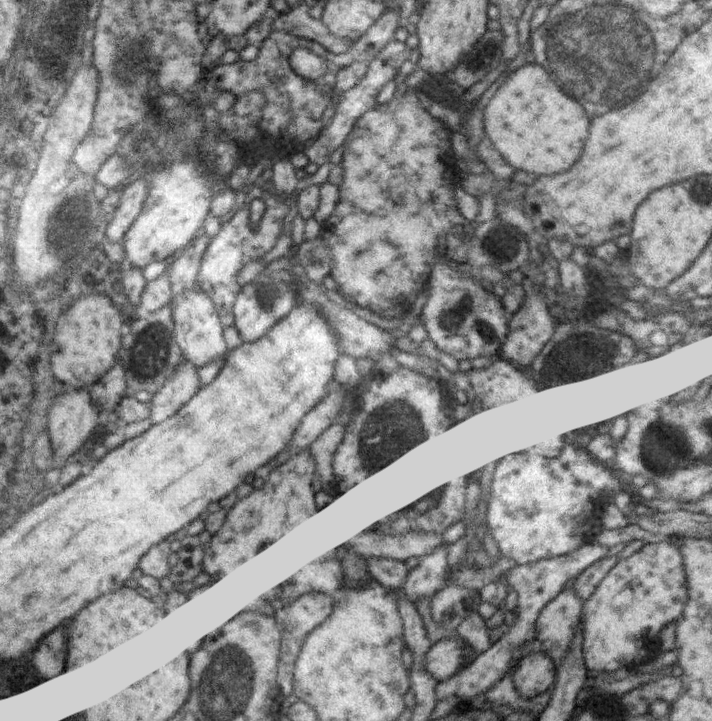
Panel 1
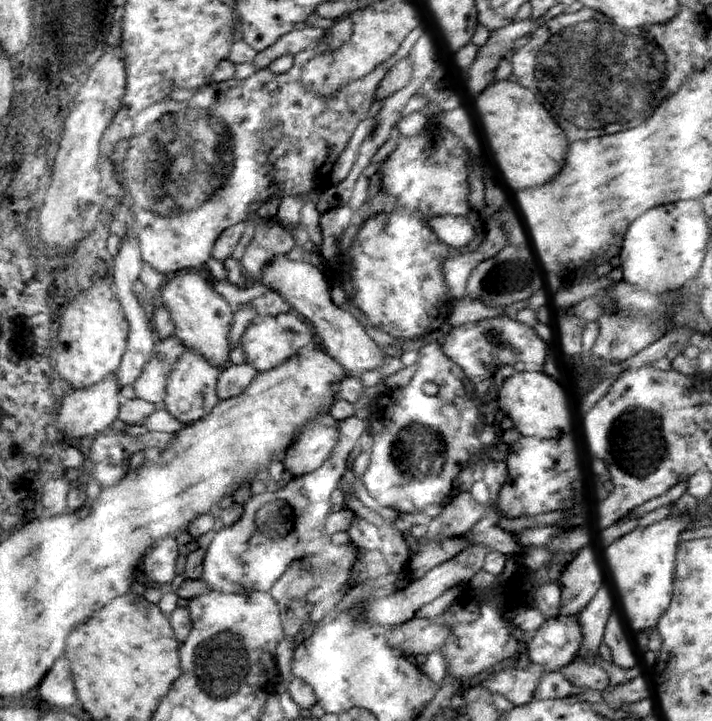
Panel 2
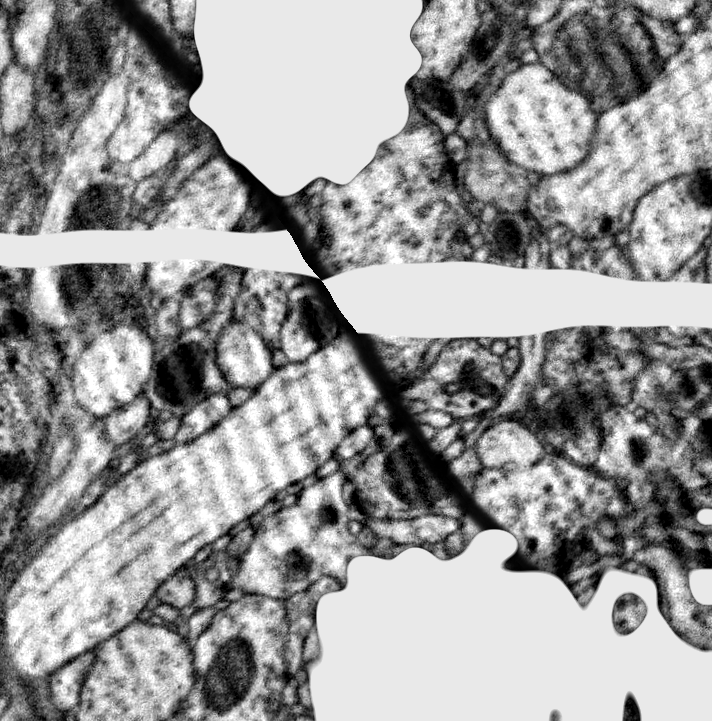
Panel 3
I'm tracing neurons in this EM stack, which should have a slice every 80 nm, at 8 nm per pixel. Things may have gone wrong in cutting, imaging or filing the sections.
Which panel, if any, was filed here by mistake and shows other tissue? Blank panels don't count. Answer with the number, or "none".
none

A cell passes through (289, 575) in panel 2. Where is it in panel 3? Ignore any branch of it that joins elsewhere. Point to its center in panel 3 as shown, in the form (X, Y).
(304, 608)

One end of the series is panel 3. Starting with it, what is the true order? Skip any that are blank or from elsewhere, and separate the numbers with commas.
3, 1, 2

